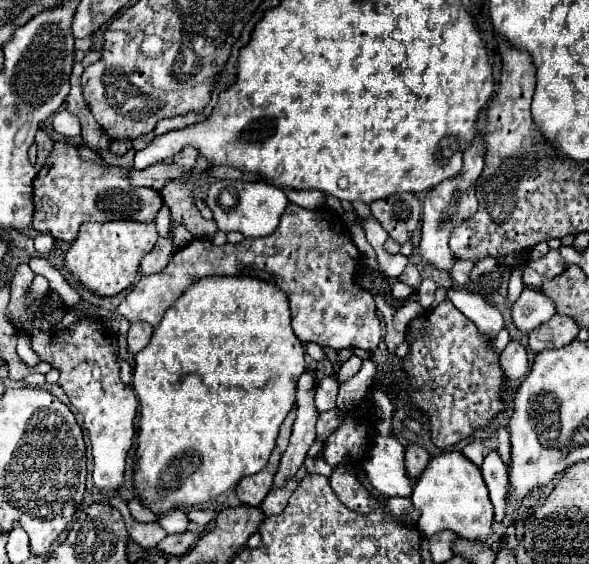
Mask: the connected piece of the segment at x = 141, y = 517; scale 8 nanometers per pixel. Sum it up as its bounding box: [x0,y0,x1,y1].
[129,497,157,523]

